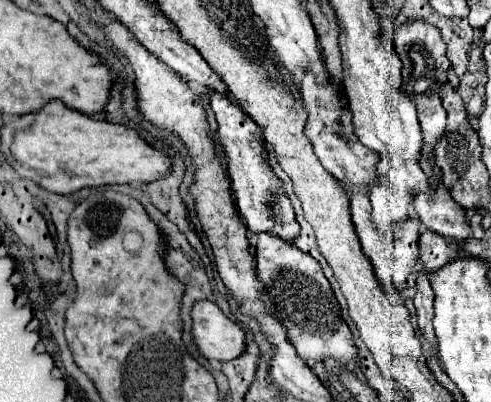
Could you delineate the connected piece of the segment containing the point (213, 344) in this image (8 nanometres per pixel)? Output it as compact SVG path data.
M199 300L191 308L193 340L207 360L233 360L245 350L245 332L229 320L215 302Z

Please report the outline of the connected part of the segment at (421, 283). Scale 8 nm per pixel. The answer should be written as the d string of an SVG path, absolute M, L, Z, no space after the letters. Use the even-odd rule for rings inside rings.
M419 276L417 278L417 294L413 298L415 302L415 308L417 308L417 324L423 332L423 338L427 340L429 344L429 350L431 352L437 352L437 336L435 336L435 330L431 326L431 320L433 320L433 288L431 288L431 282L427 276Z

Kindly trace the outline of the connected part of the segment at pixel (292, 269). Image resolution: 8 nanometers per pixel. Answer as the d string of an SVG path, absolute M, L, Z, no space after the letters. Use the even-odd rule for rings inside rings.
M271 232L257 234L255 250L259 280L265 282L263 300L267 310L287 328L287 338L295 346L297 354L303 360L323 360L331 356L345 368L353 372L359 370L359 364L353 362L353 358L357 358L357 348L345 320L341 318L339 304L327 278L323 276L319 262L301 252L291 242L285 242L279 236L271 236Z

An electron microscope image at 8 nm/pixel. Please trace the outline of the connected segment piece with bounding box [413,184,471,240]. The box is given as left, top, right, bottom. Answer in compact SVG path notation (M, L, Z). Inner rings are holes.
M439 184L437 192L431 190L429 194L417 194L413 206L419 220L429 230L439 232L443 236L457 238L457 240L471 238L469 220L465 218L463 208L451 200L443 184Z

